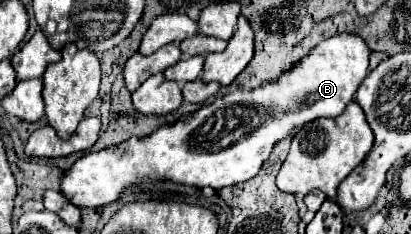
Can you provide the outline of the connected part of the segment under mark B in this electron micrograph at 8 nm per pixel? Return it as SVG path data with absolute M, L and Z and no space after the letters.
M342 33L334 35L330 39L320 41L304 59L300 59L290 71L282 75L276 83L260 85L254 91L242 91L236 89L232 93L226 93L224 97L216 99L210 105L200 107L196 113L186 115L178 119L174 125L164 125L156 129L146 139L130 137L126 143L108 147L98 153L86 153L80 157L68 171L64 171L60 179L60 193L70 199L72 205L84 209L92 207L104 207L118 199L118 195L124 189L132 189L138 181L174 181L180 185L190 187L212 187L222 189L228 185L244 183L258 175L264 161L270 157L274 145L286 137L290 137L292 129L298 129L314 119L320 117L338 117L342 115L344 107L354 99L354 93L362 79L368 75L368 57L370 49L366 47L364 39L358 35Z

